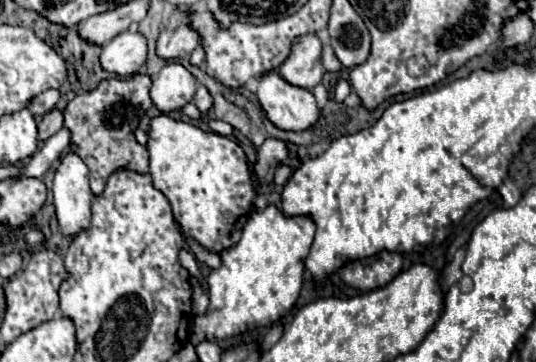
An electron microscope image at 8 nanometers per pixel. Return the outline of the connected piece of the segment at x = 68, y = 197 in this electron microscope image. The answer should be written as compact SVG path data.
M74 151L60 157L52 193L56 217L64 235L78 235L90 225L92 191L88 185L88 167Z

